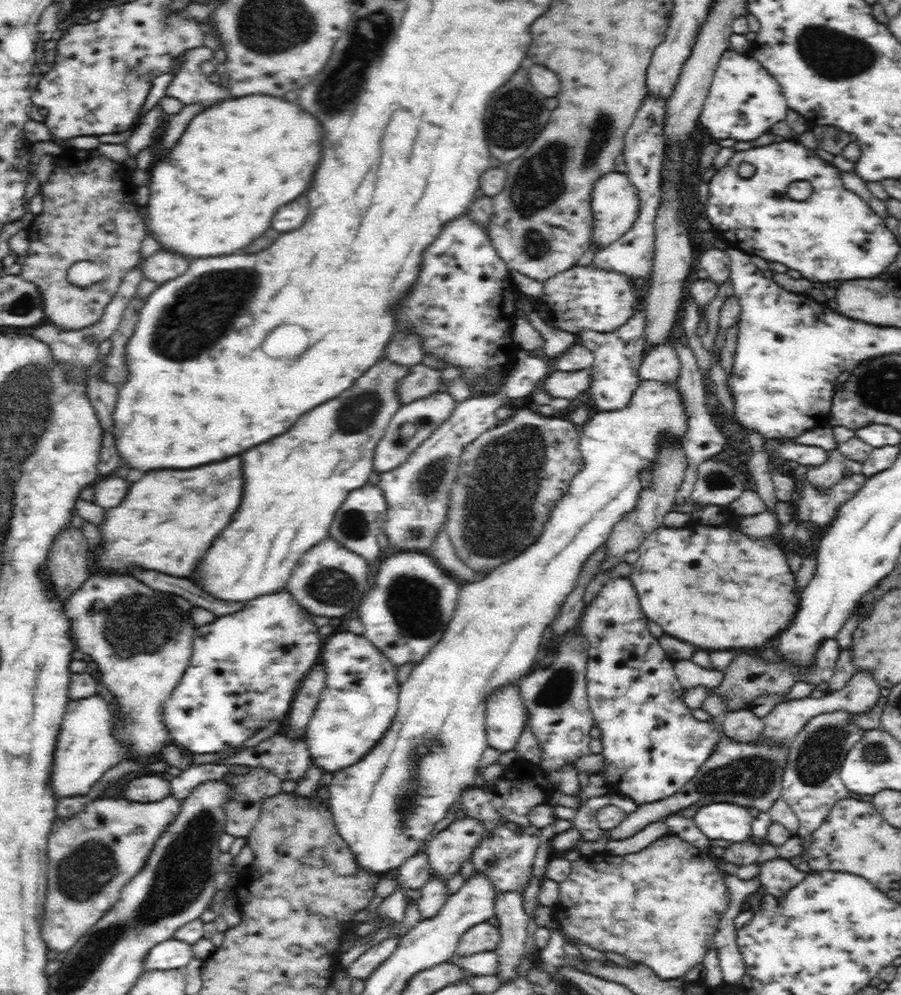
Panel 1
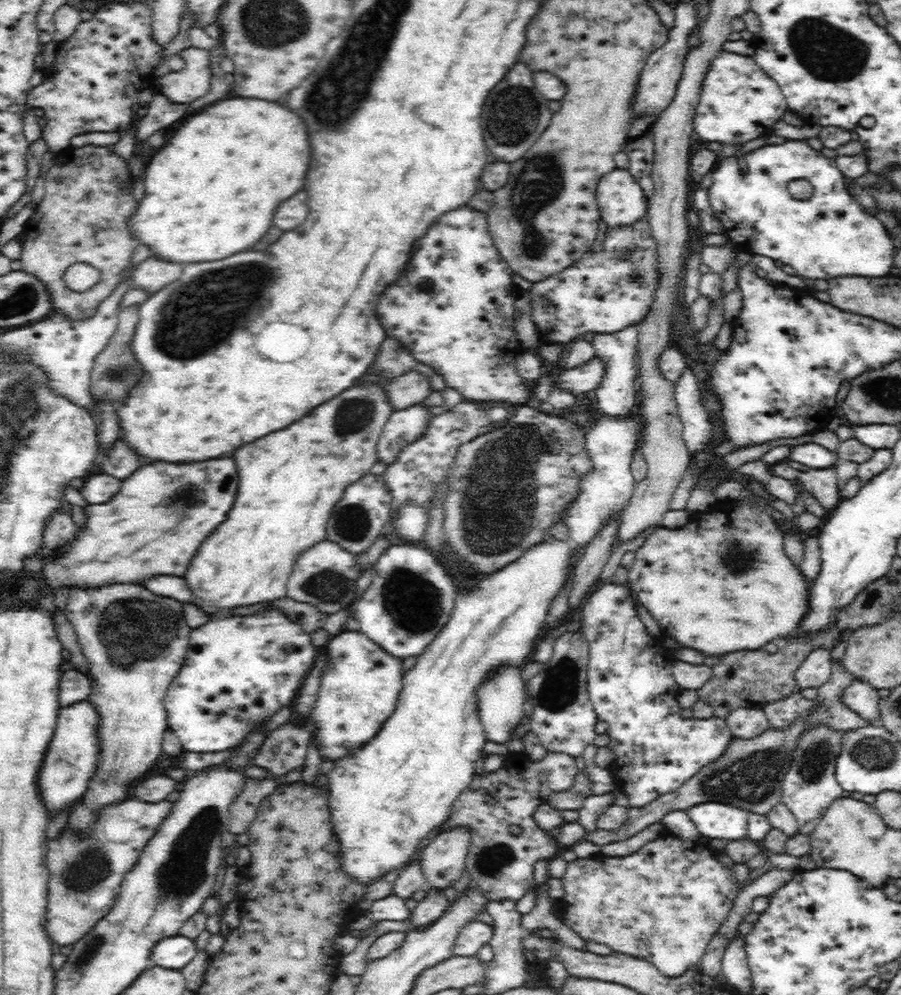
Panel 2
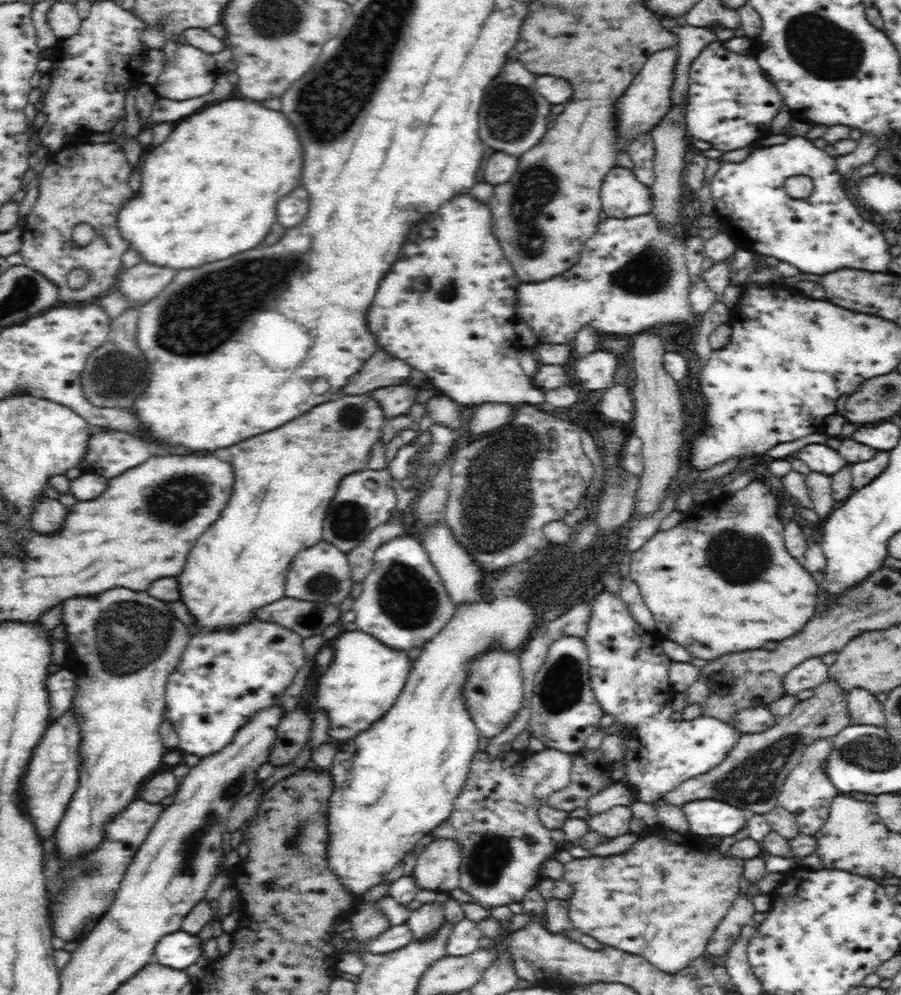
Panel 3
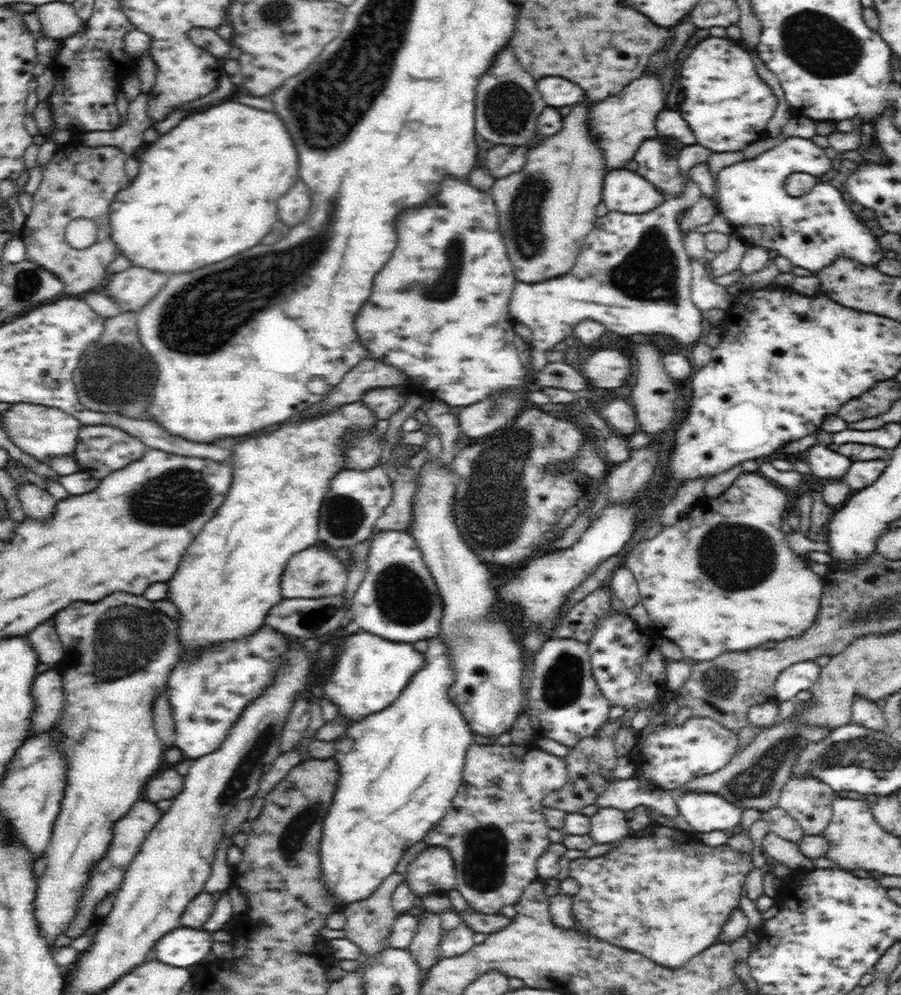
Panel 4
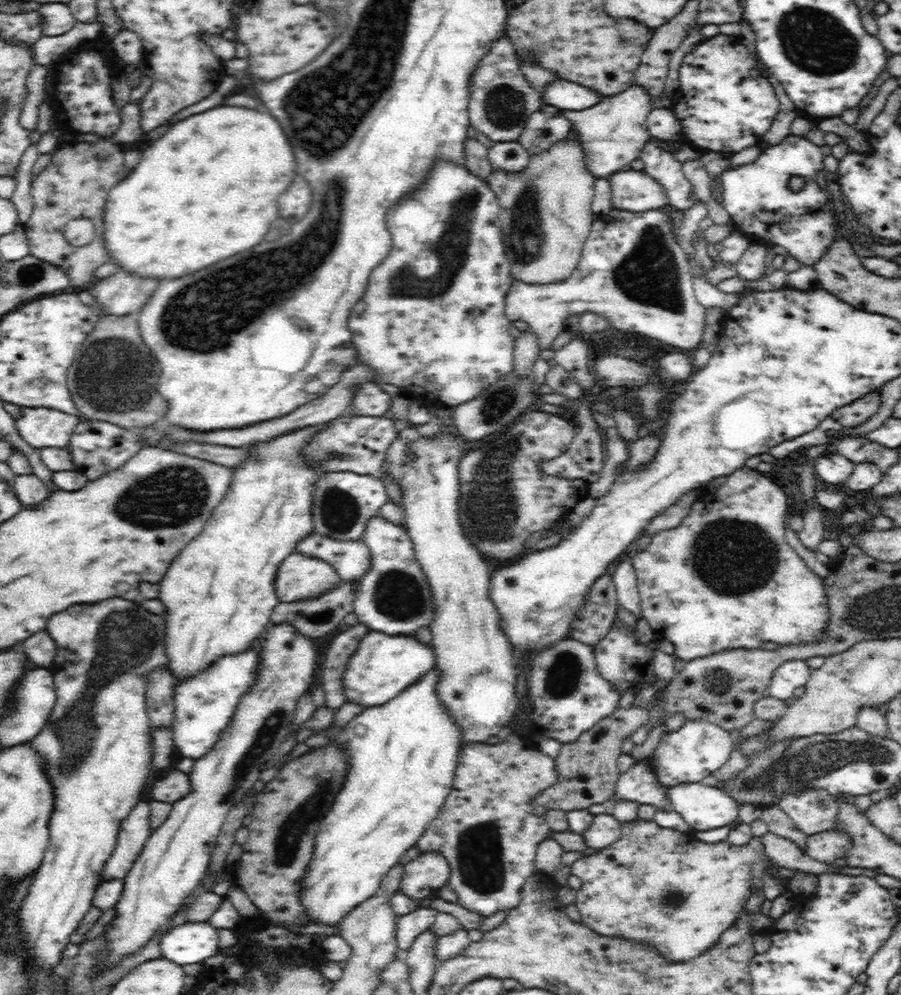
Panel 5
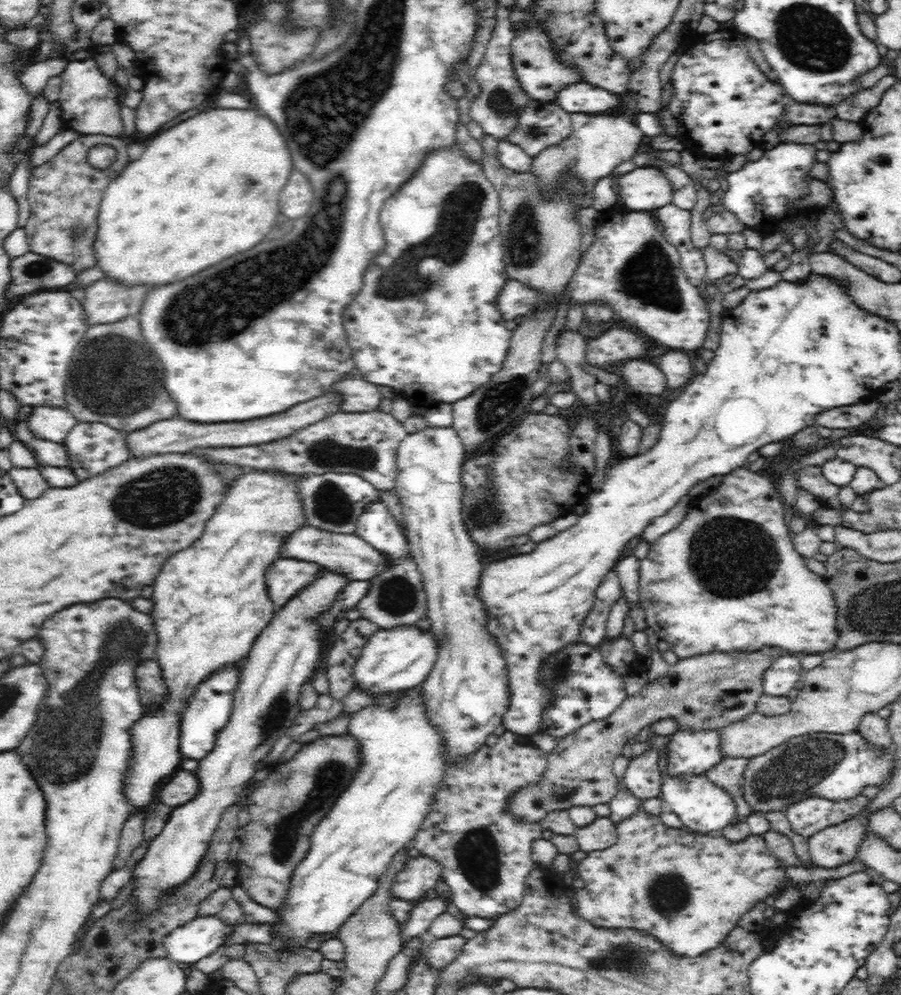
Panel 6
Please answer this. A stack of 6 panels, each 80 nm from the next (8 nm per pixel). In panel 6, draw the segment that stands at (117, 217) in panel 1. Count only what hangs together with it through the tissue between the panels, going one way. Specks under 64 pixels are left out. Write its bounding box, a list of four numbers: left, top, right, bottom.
[24,135,128,275]

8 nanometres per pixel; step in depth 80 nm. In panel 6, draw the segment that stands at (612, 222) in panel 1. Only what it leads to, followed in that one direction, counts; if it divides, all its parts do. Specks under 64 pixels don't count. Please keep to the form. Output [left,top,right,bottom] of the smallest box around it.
[617,166,672,211]

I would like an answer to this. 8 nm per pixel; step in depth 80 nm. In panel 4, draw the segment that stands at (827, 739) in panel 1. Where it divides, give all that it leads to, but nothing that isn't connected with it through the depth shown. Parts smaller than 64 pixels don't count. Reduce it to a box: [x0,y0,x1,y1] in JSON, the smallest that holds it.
[777,775,837,835]

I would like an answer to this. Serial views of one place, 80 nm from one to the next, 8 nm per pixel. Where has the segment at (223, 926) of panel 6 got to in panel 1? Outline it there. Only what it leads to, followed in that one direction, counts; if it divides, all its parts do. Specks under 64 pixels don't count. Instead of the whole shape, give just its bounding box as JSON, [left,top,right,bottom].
[144,938,192,970]

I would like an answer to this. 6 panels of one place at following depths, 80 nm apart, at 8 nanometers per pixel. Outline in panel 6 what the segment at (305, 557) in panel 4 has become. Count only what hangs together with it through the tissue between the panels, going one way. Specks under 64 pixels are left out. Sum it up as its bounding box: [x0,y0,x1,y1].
[265,558,322,609]

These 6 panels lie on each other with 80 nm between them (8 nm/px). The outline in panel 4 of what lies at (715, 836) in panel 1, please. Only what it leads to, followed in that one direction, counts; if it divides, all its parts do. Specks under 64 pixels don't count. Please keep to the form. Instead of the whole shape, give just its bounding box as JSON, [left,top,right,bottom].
[674,791,743,834]

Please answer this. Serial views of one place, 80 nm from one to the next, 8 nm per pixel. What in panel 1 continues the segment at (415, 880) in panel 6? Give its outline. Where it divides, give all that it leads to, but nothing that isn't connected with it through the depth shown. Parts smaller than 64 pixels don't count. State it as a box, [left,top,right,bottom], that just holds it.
[422,817,485,882]

